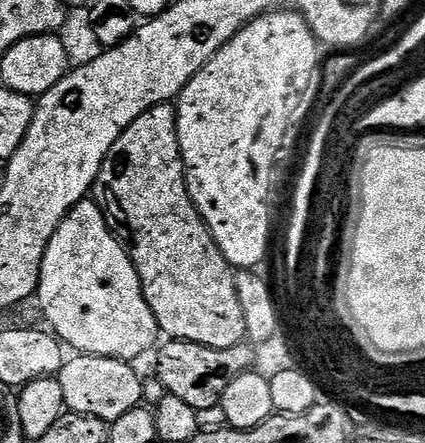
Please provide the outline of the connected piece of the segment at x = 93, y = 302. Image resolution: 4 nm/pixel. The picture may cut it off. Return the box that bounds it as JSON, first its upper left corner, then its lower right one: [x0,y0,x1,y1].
[35,199,158,363]

